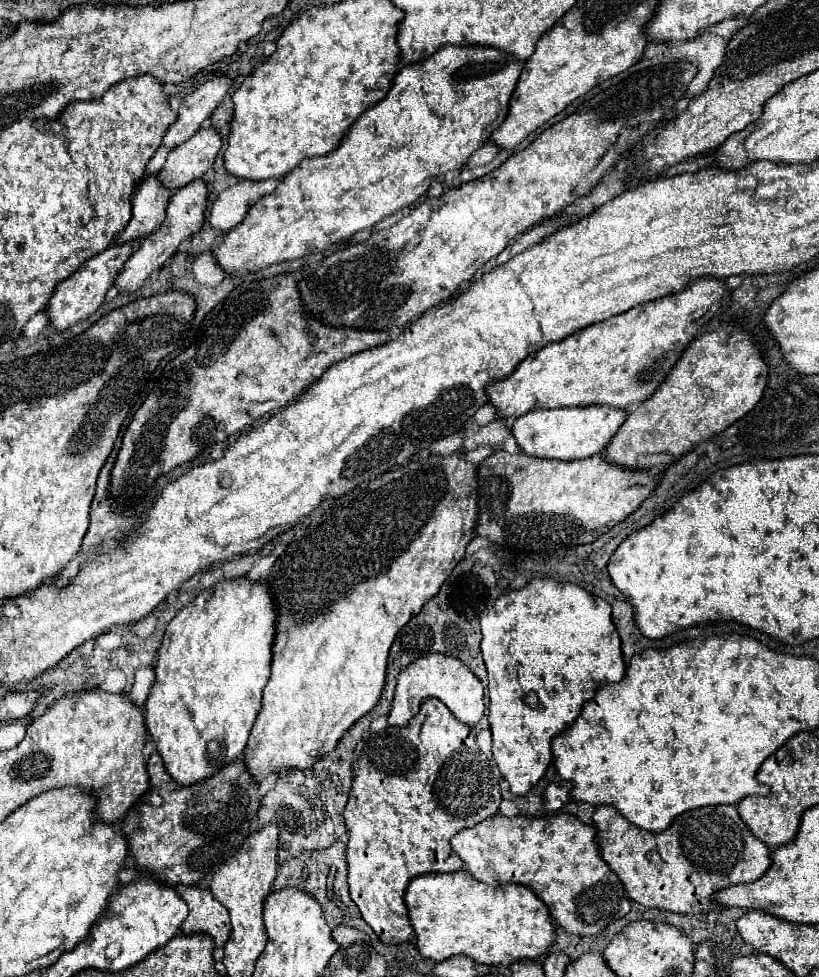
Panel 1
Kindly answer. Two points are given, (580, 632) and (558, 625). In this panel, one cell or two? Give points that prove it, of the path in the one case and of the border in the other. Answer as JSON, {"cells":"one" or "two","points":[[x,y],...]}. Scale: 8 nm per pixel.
{"cells":"one","points":[[569,627]]}

